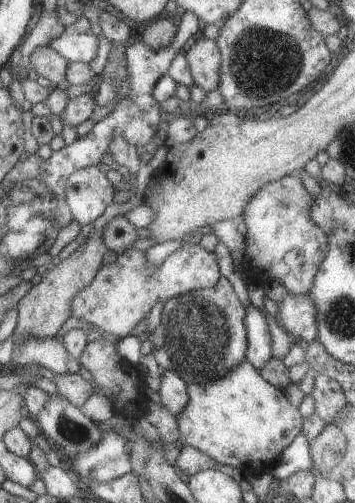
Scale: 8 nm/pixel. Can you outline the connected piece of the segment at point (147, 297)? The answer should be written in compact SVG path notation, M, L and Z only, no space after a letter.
M182 242L181 247L168 254L161 264L152 265L144 257L145 252L130 248L123 253L117 254L112 262L100 265L94 278L71 300L70 314L98 328L102 334L113 335L116 340L127 336L130 331L143 321L150 312L150 308L161 301L163 304L172 297L213 287L220 278L219 268L214 254L206 251L198 243Z

